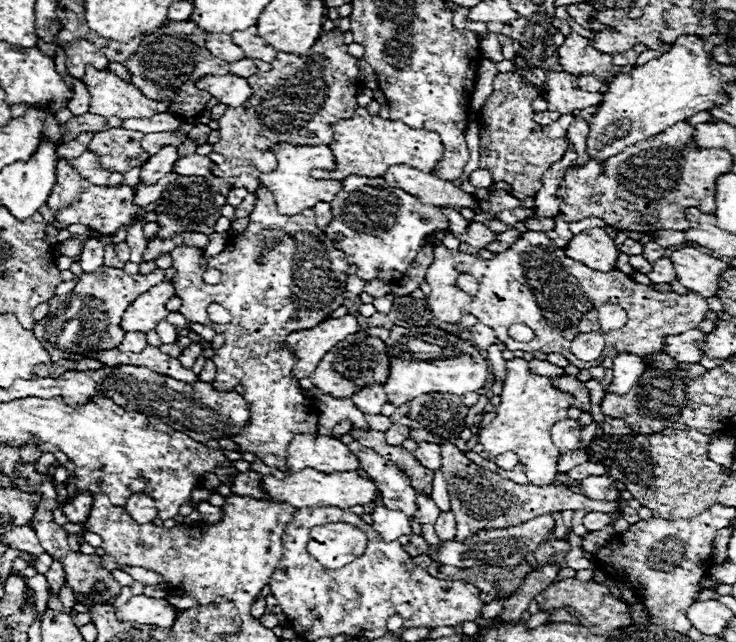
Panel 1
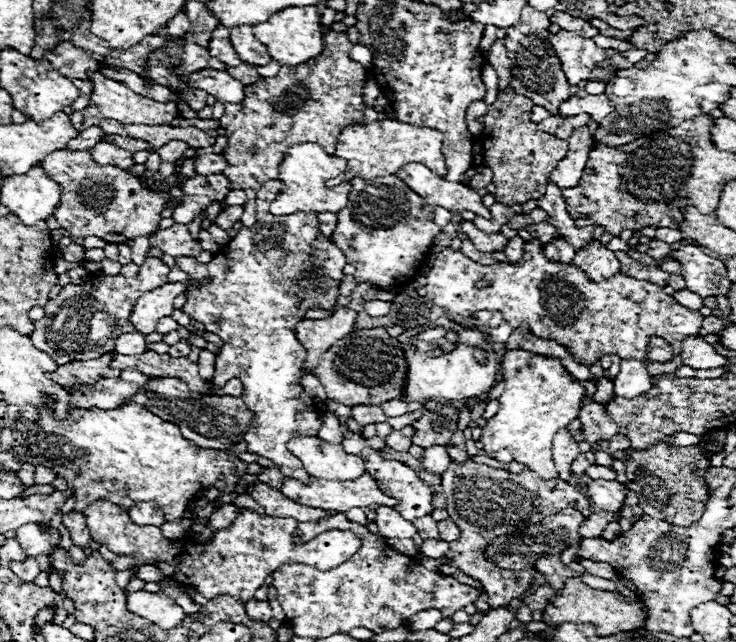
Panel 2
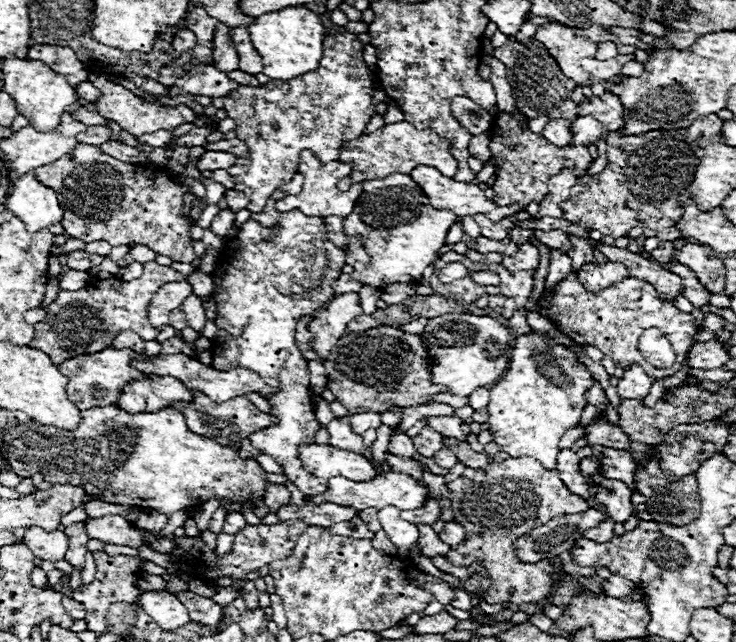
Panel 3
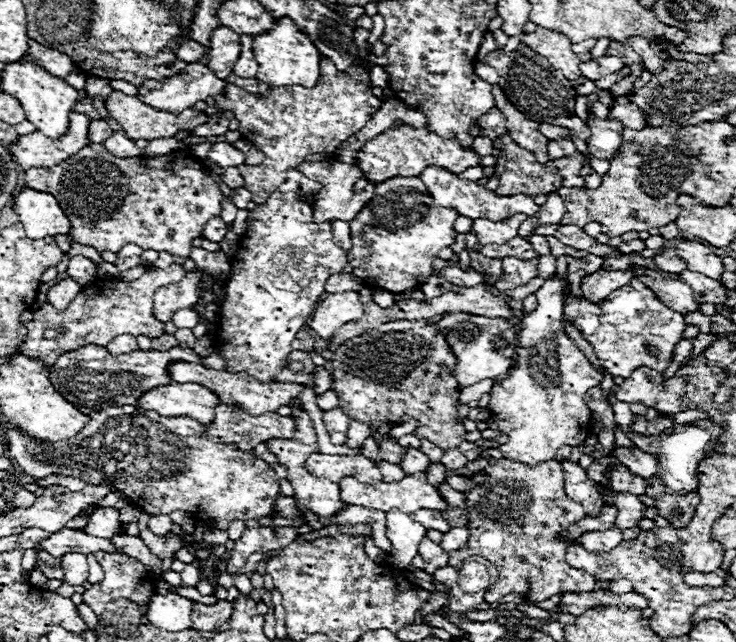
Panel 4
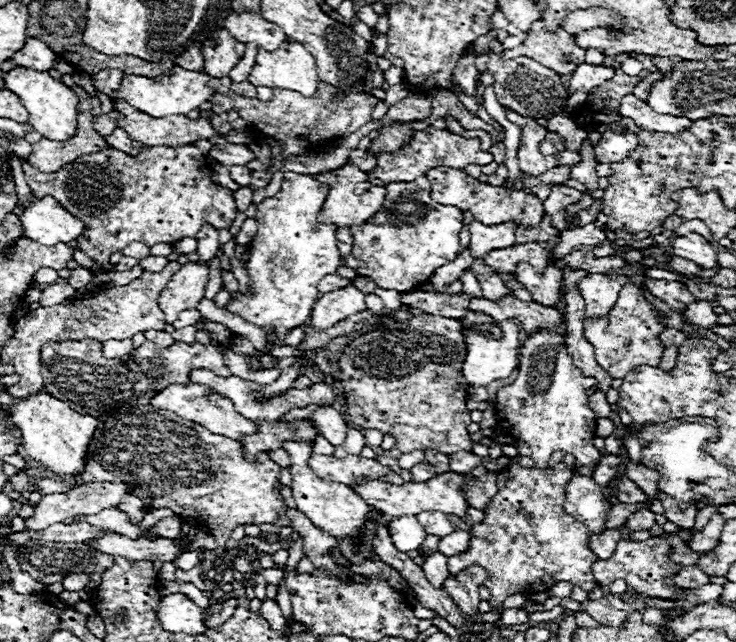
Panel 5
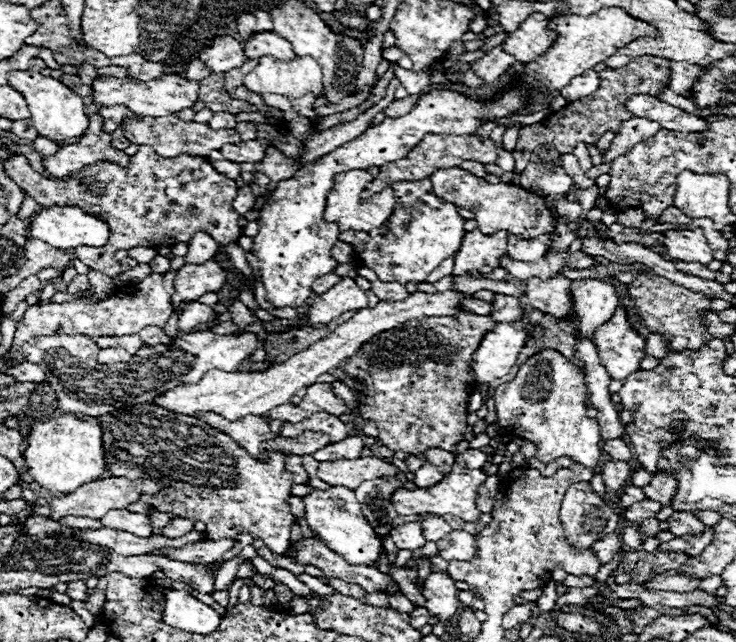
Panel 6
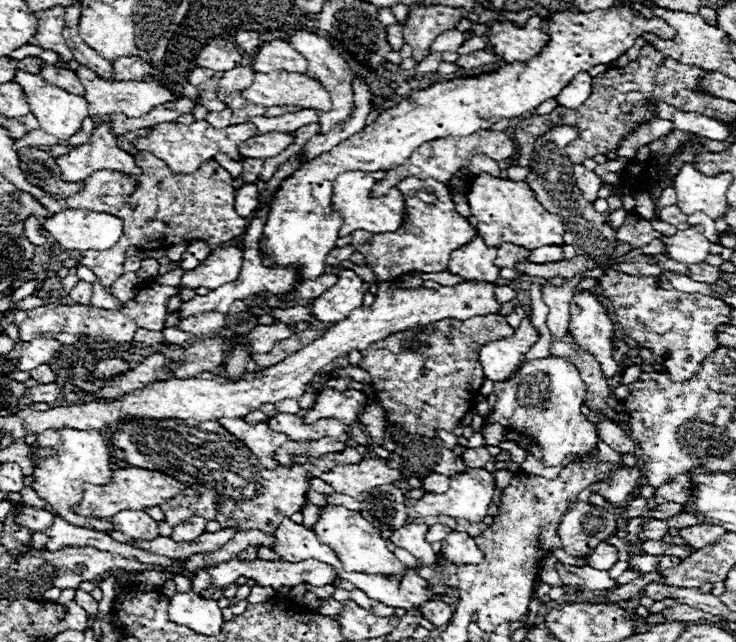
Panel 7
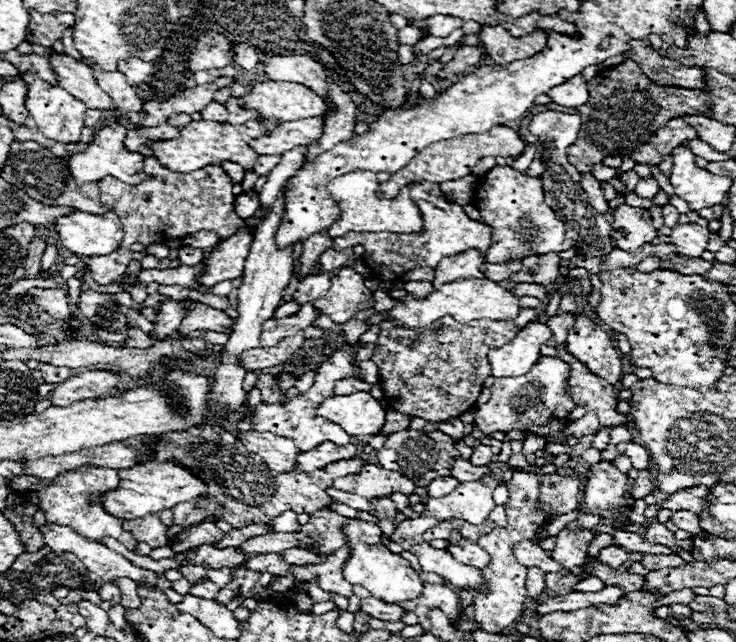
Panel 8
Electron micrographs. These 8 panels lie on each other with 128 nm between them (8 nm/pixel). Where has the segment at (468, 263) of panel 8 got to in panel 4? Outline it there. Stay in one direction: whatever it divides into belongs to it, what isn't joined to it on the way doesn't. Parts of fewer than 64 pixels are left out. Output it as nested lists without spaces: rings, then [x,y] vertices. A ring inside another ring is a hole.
[[[510,216],[500,222],[492,222],[486,218],[476,218],[472,224],[472,232],[478,236],[478,244],[506,244],[510,238],[518,236],[518,226],[528,216]]]

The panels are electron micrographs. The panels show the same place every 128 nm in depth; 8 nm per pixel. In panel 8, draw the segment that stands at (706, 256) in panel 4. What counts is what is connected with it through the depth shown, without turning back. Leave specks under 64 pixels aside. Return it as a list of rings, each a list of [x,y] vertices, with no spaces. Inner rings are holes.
[[[700,218],[696,224],[676,224],[672,228],[672,234],[664,240],[670,244],[676,244],[676,250],[680,256],[688,258],[700,258],[700,254],[706,250],[708,244],[708,220]]]

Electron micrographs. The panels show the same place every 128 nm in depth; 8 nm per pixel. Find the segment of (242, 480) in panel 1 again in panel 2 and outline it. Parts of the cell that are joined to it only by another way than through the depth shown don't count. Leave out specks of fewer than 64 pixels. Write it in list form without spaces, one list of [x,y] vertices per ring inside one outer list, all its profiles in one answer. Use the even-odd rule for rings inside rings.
[[[264,482],[250,484],[248,494],[266,510],[268,516],[292,516],[296,520],[318,520],[322,516],[332,516],[334,512],[322,512],[320,508],[302,508],[302,504],[294,504],[286,500],[278,490]]]

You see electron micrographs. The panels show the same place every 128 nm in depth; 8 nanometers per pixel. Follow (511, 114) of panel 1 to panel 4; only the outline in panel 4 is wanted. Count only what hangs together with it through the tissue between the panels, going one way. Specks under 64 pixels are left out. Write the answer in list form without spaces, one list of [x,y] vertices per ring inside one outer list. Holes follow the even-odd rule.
[[[508,130],[494,140],[494,148],[502,150],[506,154],[506,166],[500,176],[500,184],[496,188],[498,196],[514,196],[518,192],[522,192],[526,196],[538,196],[538,194],[550,194],[550,192],[564,188],[564,186],[566,188],[582,188],[584,186],[584,178],[580,176],[580,172],[584,168],[586,156],[580,152],[574,152],[574,156],[564,156],[562,160],[548,160],[546,164],[540,164],[540,162],[536,162],[534,152],[520,148],[512,140]]]

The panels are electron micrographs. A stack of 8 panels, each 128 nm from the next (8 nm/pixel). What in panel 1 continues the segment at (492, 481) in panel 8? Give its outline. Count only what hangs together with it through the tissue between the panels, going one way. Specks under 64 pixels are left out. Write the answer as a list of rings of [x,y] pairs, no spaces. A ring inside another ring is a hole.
[[[306,468],[298,474],[290,474],[284,480],[278,480],[274,476],[262,476],[262,488],[268,492],[274,500],[288,502],[294,508],[300,506],[338,506],[338,508],[350,508],[350,506],[366,506],[374,502],[376,486],[372,480],[366,480],[358,476],[356,472],[332,472],[324,474],[314,468]]]

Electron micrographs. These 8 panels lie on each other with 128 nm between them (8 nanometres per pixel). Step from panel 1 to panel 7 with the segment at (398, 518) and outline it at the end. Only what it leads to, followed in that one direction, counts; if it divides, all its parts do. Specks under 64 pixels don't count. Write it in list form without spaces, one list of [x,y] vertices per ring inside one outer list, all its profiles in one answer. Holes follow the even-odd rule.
[[[406,524],[398,530],[392,532],[390,540],[398,546],[408,550],[412,556],[420,558],[426,564],[434,564],[436,562],[436,554],[432,550],[432,546],[424,540],[424,532],[428,530],[426,524]]]

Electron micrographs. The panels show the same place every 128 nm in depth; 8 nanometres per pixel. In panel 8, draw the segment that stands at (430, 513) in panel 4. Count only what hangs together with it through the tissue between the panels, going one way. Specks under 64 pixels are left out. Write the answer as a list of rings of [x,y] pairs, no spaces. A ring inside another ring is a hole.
[[[438,522],[436,526],[432,526],[430,530],[424,532],[424,538],[430,542],[430,540],[448,540],[450,538],[450,532],[452,532],[452,524],[450,522]]]

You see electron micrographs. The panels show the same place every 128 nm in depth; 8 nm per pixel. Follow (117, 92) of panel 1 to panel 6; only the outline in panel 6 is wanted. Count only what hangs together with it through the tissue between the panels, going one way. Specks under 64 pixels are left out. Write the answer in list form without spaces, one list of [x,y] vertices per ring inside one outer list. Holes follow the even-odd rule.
[[[134,116],[134,118],[126,118],[122,122],[122,128],[126,132],[126,138],[132,144],[148,144],[164,158],[174,158],[174,156],[180,156],[180,154],[208,156],[210,150],[218,150],[224,144],[238,144],[240,142],[240,136],[238,136],[236,130],[212,130],[206,122],[184,122],[176,116],[158,118],[158,120]]]

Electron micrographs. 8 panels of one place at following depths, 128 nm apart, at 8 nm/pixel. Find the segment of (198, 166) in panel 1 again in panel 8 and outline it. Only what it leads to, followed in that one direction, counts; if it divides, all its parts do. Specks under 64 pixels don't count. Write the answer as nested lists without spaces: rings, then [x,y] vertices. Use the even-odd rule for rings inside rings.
[[[298,120],[290,124],[282,124],[270,136],[262,136],[262,140],[252,140],[250,148],[260,156],[284,154],[296,146],[312,144],[322,136],[322,120]]]

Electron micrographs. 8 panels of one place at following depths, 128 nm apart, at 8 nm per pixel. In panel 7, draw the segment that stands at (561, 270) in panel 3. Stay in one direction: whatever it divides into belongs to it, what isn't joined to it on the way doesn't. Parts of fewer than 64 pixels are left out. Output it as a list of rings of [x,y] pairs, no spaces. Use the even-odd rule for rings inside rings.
[[[558,356],[530,360],[512,382],[496,382],[494,394],[498,396],[498,404],[490,422],[500,422],[512,432],[534,438],[542,446],[546,466],[560,466],[568,454],[586,458],[600,440],[596,426],[580,412],[586,398],[586,384],[568,360]]]

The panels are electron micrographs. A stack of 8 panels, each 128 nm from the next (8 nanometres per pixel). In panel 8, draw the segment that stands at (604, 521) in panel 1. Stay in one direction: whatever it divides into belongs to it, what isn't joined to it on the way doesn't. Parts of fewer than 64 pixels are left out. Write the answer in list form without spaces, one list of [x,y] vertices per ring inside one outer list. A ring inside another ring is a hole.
[[[608,546],[598,552],[598,560],[610,568],[620,568],[628,560],[628,552],[618,546]]]

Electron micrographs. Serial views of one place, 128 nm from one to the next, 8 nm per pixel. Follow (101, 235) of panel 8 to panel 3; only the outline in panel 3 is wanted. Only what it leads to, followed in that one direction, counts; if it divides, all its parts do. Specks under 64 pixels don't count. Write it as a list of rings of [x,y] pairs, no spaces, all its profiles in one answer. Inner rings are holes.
[[[34,172],[20,176],[12,184],[4,206],[24,222],[28,232],[38,232],[54,222],[60,222],[64,214],[58,194],[44,186]]]

